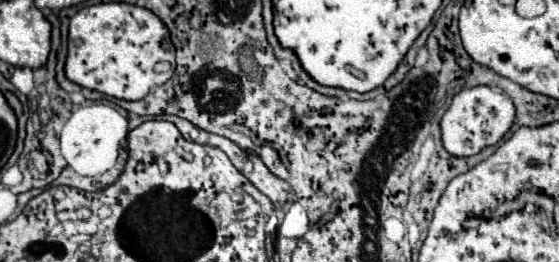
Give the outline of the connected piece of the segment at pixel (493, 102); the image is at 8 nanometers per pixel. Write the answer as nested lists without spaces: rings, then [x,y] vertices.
[[[465,87],[461,89],[445,115],[441,117],[441,141],[443,147],[455,157],[469,157],[485,149],[487,145],[495,145],[513,125],[515,105],[503,93],[493,91],[491,87]]]

